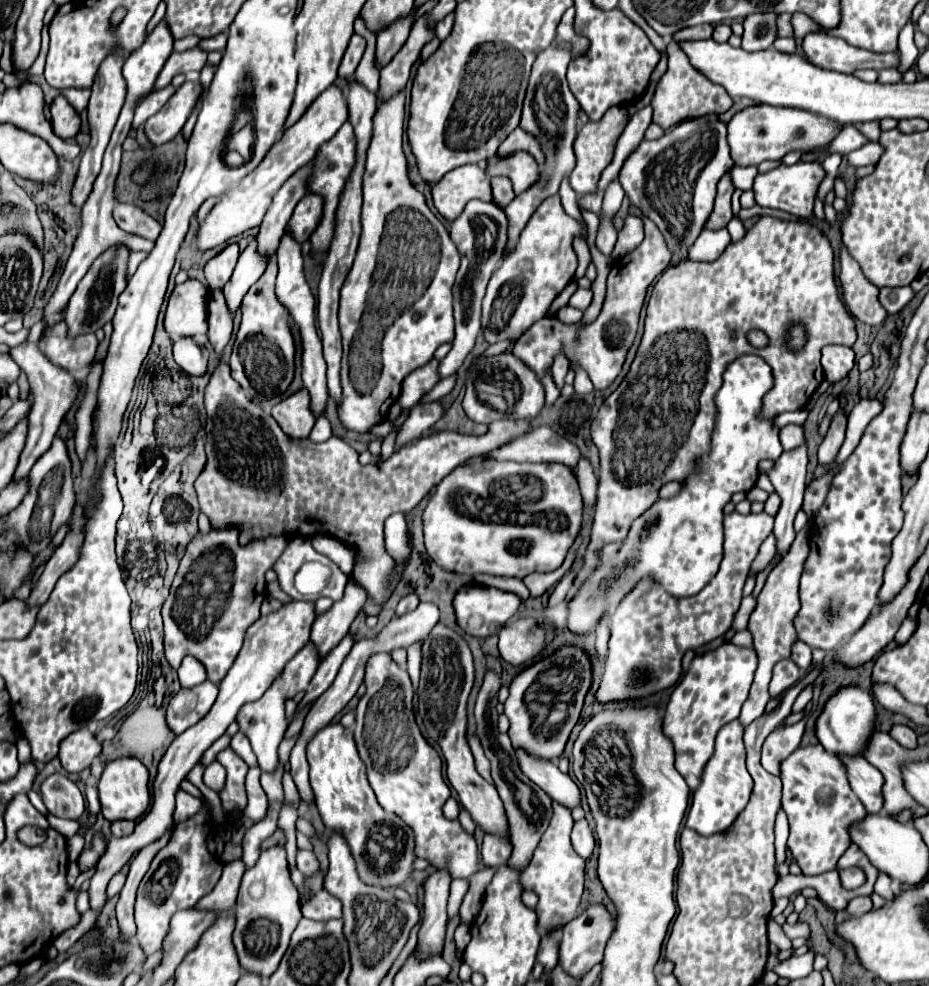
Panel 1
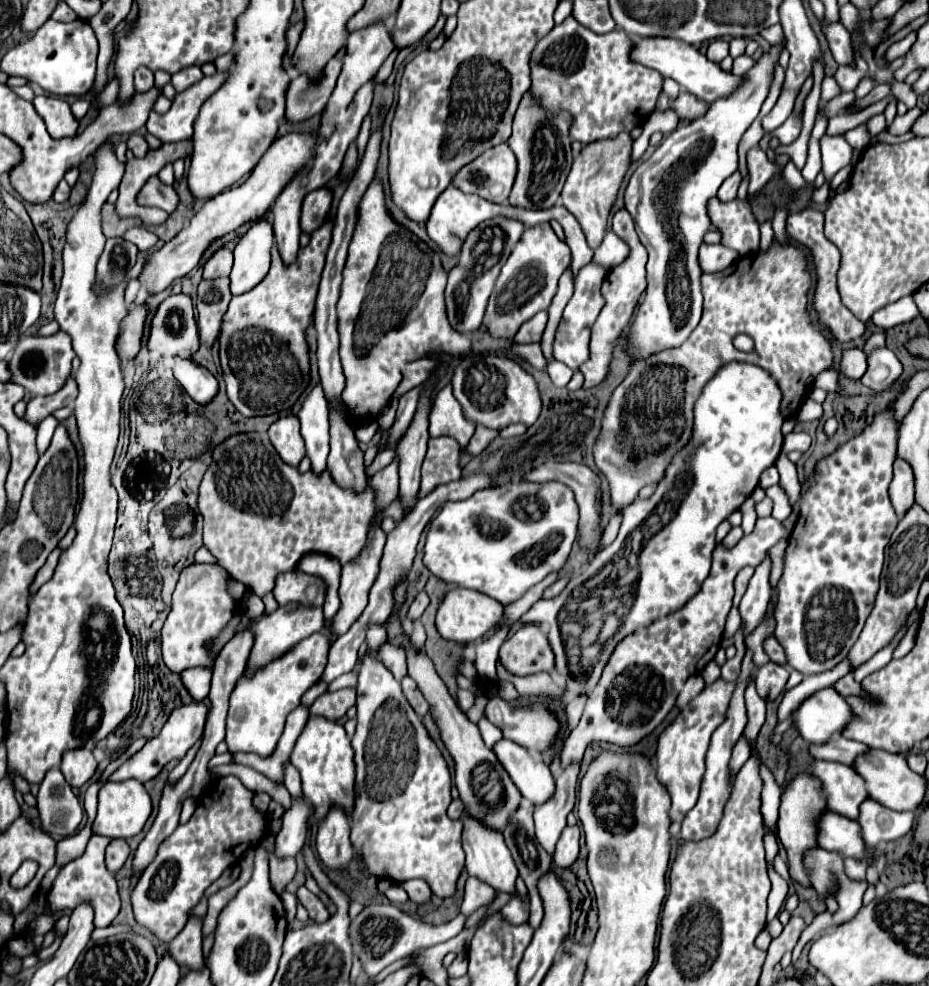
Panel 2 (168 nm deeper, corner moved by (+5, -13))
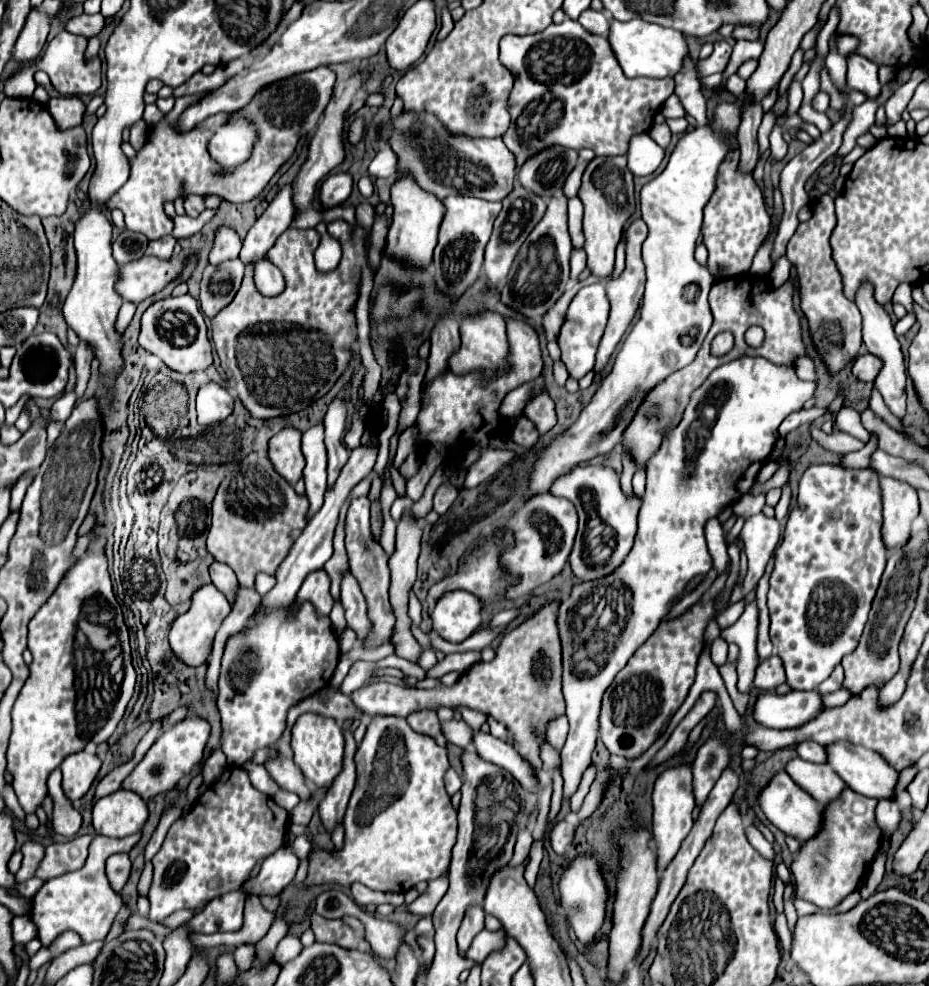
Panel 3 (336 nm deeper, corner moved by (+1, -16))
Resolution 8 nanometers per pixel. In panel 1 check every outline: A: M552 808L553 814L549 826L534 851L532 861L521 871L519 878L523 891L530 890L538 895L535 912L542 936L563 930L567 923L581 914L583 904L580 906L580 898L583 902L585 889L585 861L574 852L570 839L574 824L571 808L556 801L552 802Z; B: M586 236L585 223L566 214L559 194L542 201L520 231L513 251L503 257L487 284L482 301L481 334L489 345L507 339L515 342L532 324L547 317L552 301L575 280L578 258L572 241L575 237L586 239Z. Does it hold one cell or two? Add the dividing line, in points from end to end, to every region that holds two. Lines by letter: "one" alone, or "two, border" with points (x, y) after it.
A: one
B: one

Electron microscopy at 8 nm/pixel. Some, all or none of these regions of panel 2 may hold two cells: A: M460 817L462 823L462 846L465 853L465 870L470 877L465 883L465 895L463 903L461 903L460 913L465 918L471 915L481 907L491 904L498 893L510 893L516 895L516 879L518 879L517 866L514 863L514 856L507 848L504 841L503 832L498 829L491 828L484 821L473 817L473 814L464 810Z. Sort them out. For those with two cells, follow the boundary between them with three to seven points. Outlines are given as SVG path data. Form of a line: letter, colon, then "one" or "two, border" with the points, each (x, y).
A: two, border (470, 876), (474, 875), (480, 878), (497, 893)

